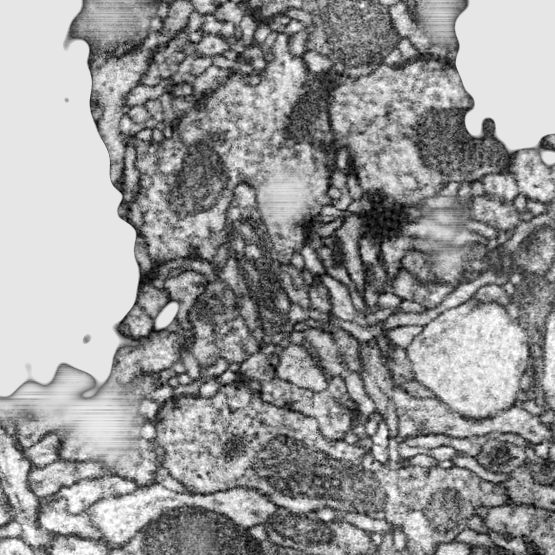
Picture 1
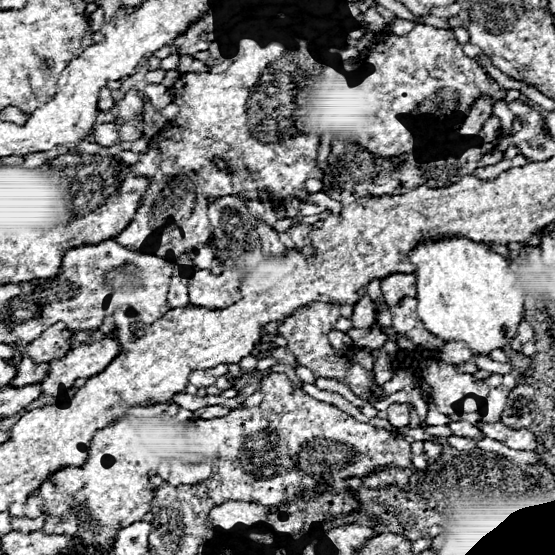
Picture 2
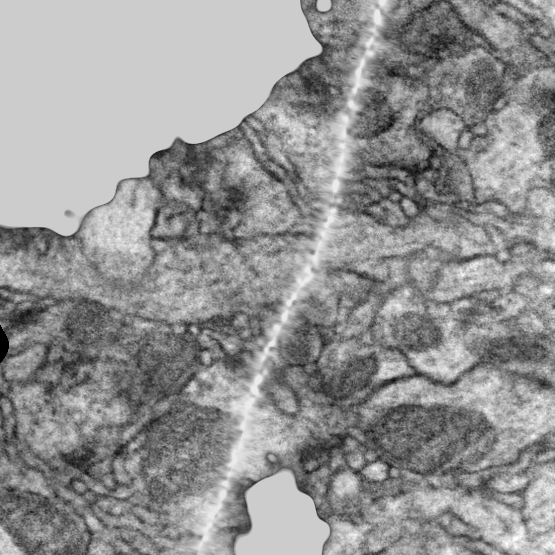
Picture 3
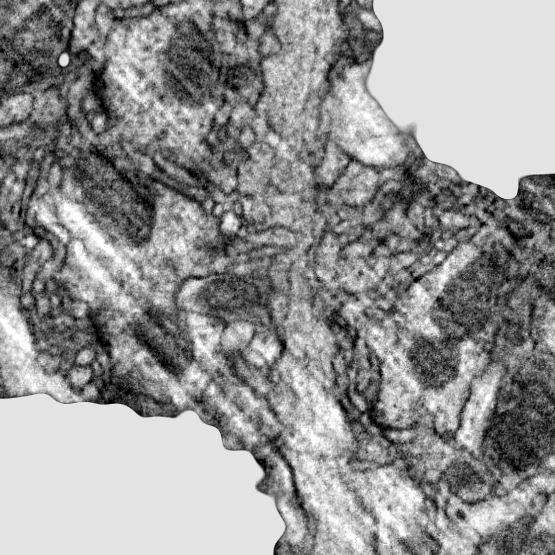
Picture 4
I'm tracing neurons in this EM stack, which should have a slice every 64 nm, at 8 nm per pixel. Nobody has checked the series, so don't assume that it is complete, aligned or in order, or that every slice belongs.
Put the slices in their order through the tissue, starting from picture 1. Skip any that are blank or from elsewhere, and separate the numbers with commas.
1, 4, 2, 3

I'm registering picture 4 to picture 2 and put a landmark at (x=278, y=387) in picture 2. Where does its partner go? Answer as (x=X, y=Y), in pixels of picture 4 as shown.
(x=378, y=321)

